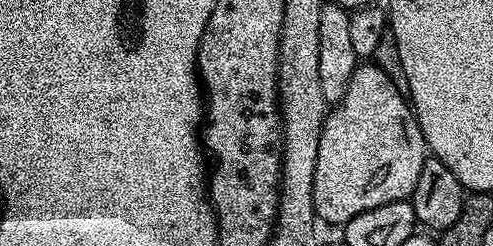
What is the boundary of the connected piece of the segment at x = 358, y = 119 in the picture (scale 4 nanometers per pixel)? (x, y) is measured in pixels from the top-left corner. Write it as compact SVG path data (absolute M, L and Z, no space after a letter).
M358 64L343 99L332 106L321 129L319 159L313 176L314 214L322 222L343 227L355 219L355 215L363 215L363 211L383 207L383 203L410 200L419 183L419 171L423 171L426 156L427 146L407 97L396 90L395 84L378 65Z

